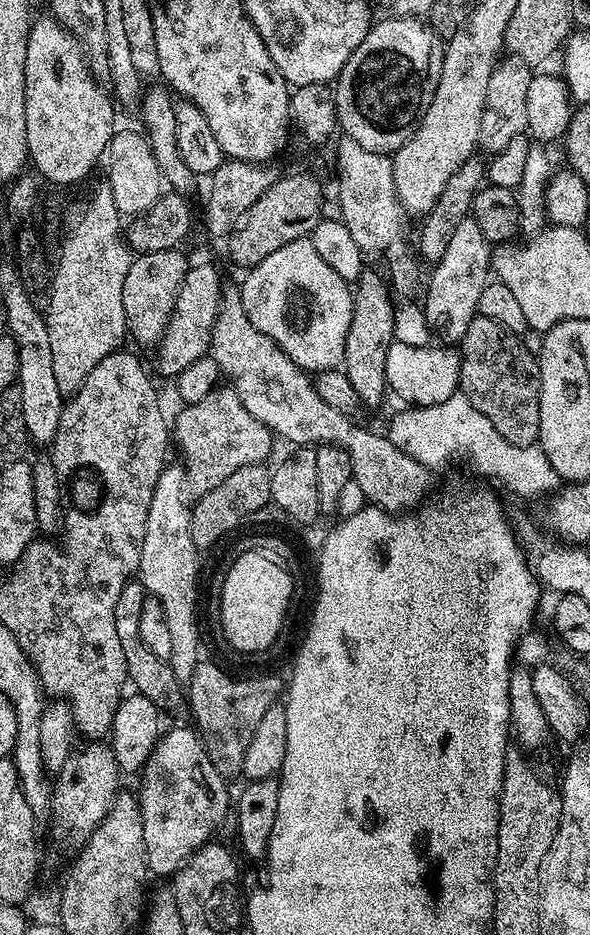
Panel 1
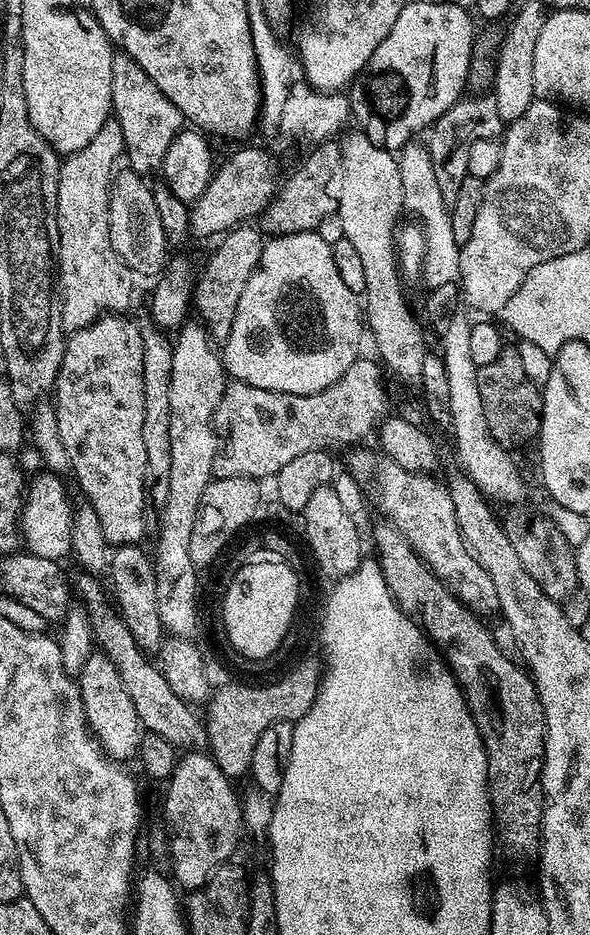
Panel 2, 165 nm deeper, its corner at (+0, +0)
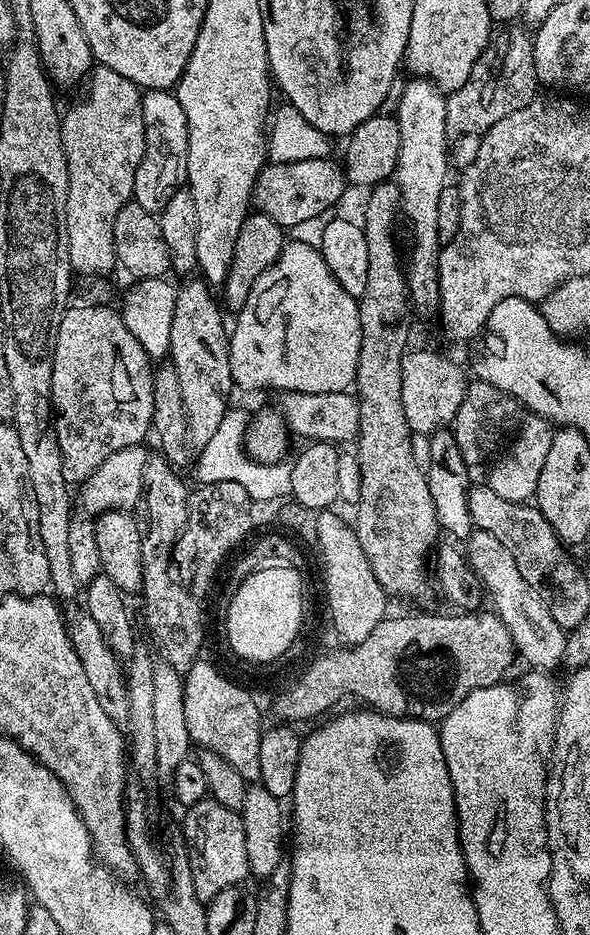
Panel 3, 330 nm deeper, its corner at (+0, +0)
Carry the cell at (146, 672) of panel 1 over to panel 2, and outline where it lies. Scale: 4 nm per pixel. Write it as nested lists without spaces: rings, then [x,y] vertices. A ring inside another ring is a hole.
[[[140,544],[115,545],[108,558],[106,580],[110,585],[110,596],[116,611],[126,622],[126,630],[130,630],[139,648],[144,649],[145,653],[152,654],[159,649],[160,642],[166,635],[166,629],[158,614],[156,566],[153,557],[149,553],[147,556],[142,549]]]

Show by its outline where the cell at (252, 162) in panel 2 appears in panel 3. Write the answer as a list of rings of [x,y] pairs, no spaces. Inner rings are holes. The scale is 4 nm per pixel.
[[[306,158],[302,162],[286,162],[285,164],[265,163],[252,190],[252,204],[255,211],[265,212],[270,218],[274,218],[274,222],[278,222],[281,228],[290,230],[298,222],[317,217],[322,211],[335,209],[336,203],[344,196],[344,188],[346,189],[345,169],[337,161],[336,164],[332,158]]]

